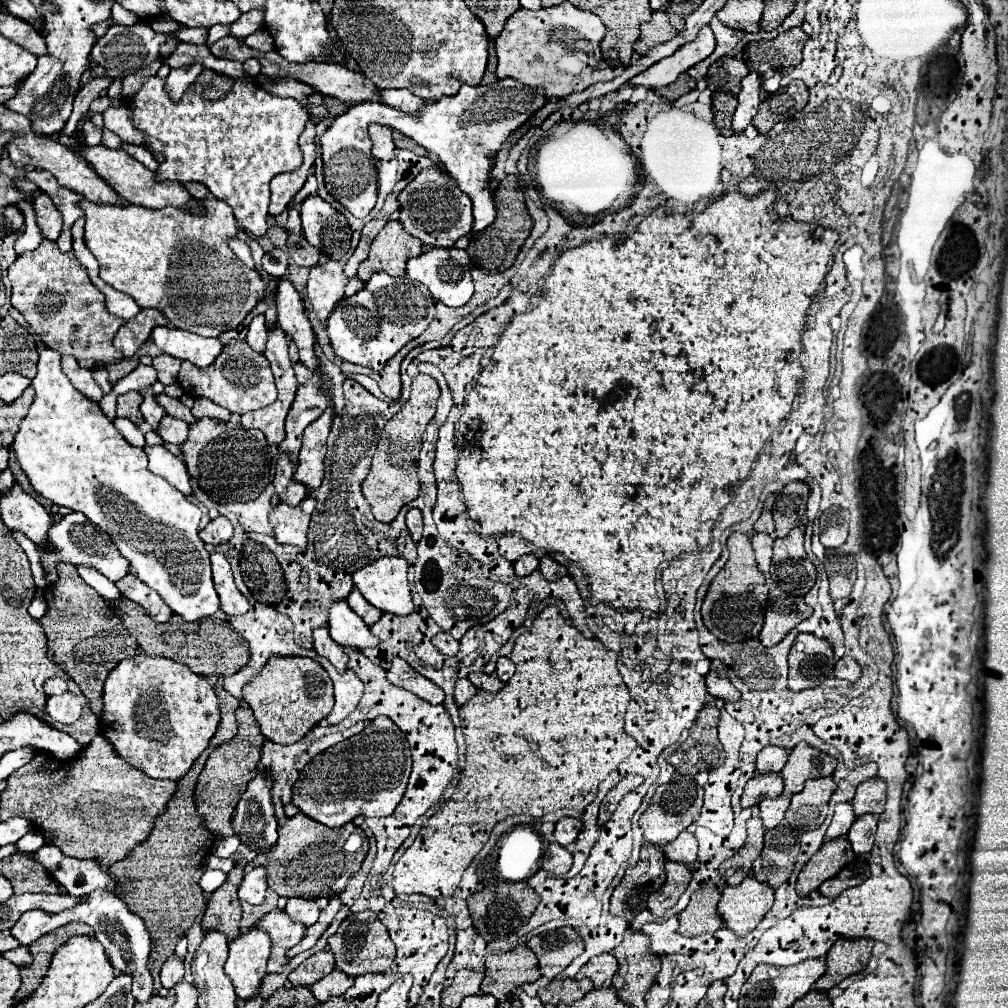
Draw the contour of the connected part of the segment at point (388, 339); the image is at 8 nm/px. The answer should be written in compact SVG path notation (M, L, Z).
M375 272L369 282L365 282L365 286L349 296L343 298L337 308L329 314L327 318L327 334L331 338L331 346L335 350L335 354L347 362L353 364L361 364L367 366L371 370L381 370L385 366L385 362L397 354L409 340L417 338L433 320L435 316L435 298L429 294L429 290L425 286L421 286L419 282L403 276L403 278L393 278L385 272Z

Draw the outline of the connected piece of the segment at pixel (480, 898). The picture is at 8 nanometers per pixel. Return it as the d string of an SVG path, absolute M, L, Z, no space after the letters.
M495 882L467 898L467 906L469 906L471 920L475 924L475 930L487 942L507 938L517 928L527 924L527 920L531 918L531 914L535 912L539 902L541 902L541 898L535 894L533 888L527 886L527 882Z

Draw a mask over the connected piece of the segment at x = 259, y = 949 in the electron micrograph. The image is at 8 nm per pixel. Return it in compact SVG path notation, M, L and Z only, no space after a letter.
M253 928L229 944L229 958L225 972L233 980L235 992L241 1000L249 1000L259 992L261 978L267 974L265 964L271 952L271 938L267 932Z

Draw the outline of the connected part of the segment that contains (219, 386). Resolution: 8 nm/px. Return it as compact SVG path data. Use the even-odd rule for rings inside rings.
M245 340L229 342L223 348L223 352L215 358L215 362L207 368L197 368L191 362L183 362L177 376L177 384L185 392L189 392L187 396L209 398L233 414L259 410L277 400L275 378L271 376L271 366L267 364L267 358L255 352L251 346L247 346Z

